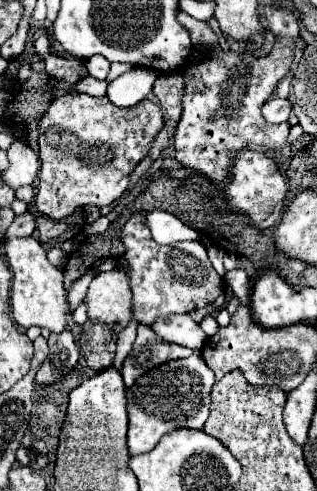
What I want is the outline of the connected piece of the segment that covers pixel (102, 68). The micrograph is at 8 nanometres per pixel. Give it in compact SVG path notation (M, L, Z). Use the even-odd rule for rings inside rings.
M97 54L97 56L91 56L91 58L87 60L87 70L89 70L89 74L91 74L93 78L97 78L97 80L105 80L105 78L107 78L109 66L111 66L111 62L107 62L107 58L101 58L99 54Z

